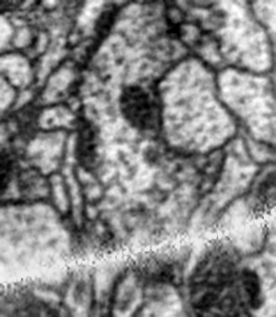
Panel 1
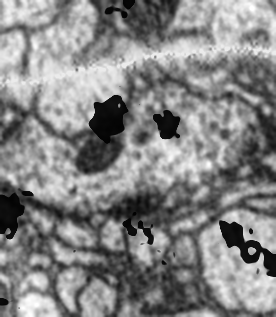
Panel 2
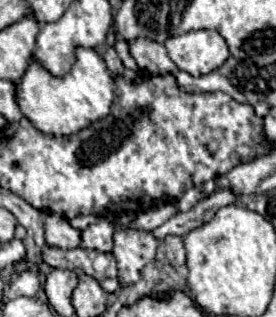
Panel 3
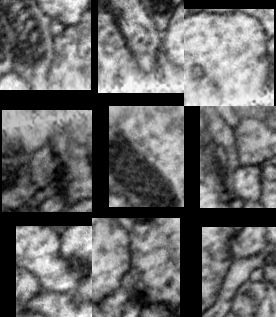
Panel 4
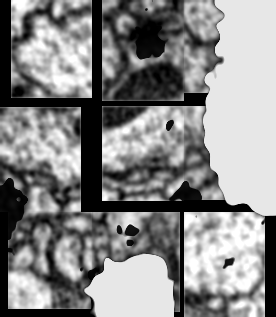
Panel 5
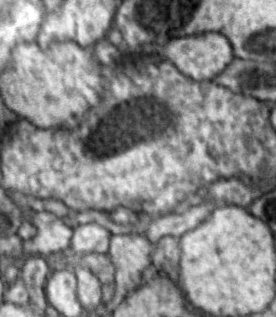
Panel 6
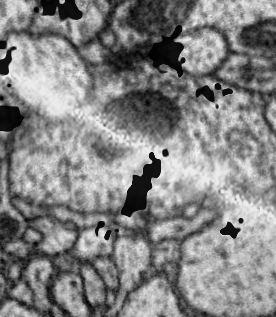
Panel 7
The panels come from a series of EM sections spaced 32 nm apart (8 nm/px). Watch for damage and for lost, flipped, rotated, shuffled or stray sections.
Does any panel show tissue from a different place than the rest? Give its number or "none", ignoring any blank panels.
none

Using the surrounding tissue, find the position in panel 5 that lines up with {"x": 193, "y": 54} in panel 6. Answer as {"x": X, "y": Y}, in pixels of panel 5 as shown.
{"x": 202, "y": 16}

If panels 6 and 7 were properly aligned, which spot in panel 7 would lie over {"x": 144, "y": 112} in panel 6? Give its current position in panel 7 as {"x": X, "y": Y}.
{"x": 139, "y": 109}

